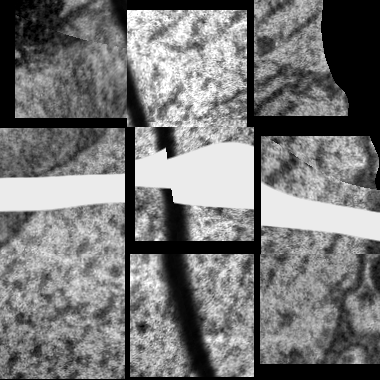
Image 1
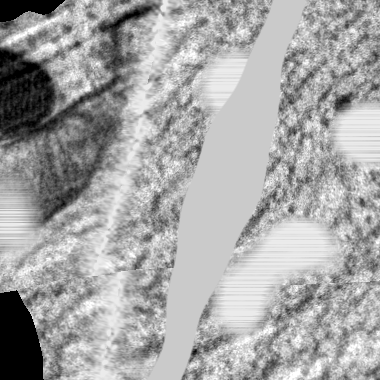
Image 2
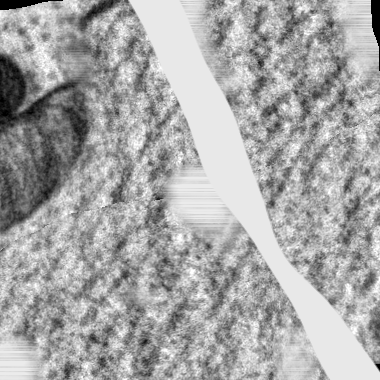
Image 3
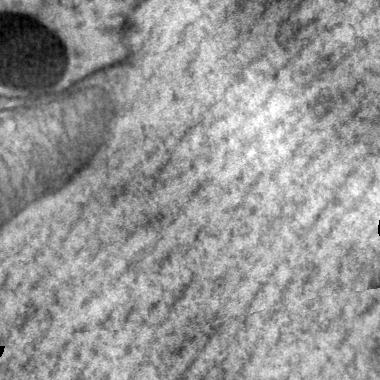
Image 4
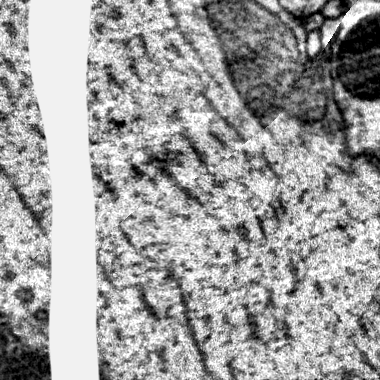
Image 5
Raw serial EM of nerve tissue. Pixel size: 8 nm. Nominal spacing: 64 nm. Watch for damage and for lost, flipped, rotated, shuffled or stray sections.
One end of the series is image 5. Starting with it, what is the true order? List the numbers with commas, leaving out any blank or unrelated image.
5, 4, 3, 2, 1

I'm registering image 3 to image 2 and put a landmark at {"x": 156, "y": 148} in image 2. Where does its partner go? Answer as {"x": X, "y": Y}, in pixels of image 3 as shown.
{"x": 136, "y": 164}

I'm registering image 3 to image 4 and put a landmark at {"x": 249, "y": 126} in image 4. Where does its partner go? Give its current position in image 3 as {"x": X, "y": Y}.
{"x": 244, "y": 115}

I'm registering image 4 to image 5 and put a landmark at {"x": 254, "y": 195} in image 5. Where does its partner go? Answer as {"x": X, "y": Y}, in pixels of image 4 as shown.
{"x": 197, "y": 154}

